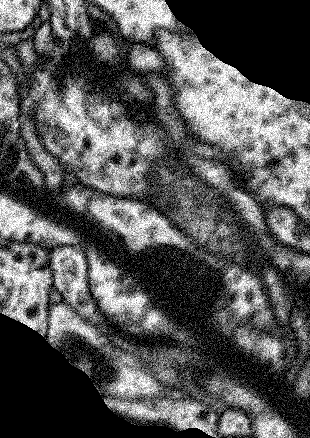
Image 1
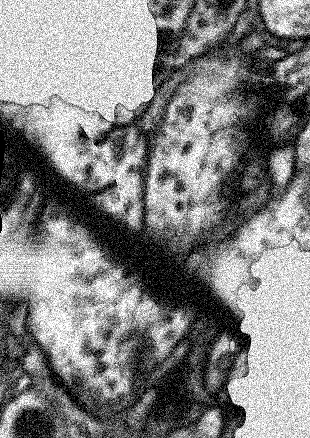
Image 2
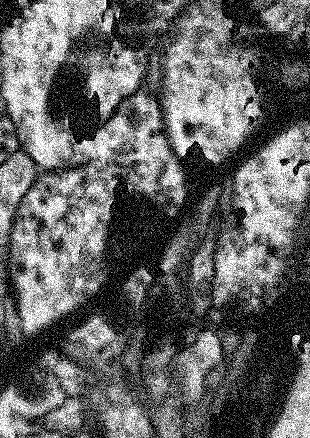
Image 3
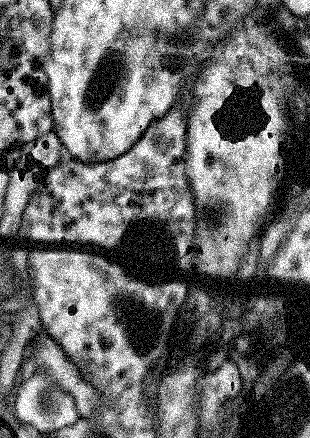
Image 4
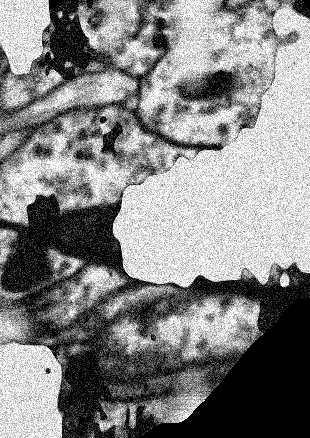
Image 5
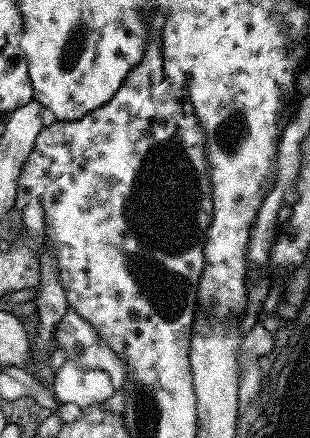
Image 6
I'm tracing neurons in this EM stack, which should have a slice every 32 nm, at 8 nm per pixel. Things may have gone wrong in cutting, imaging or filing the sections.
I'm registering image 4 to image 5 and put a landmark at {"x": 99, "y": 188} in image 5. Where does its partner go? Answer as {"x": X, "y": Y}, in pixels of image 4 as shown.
{"x": 102, "y": 233}

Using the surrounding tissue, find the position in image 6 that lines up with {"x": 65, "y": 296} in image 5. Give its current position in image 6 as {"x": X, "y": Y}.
{"x": 216, "y": 281}

